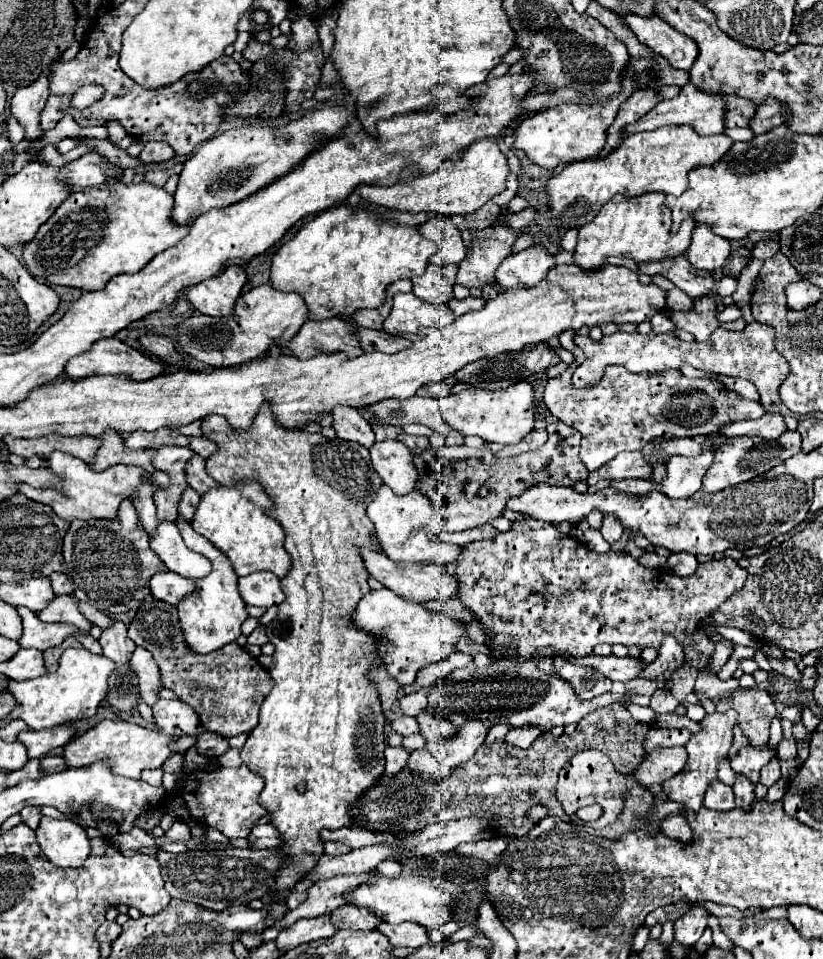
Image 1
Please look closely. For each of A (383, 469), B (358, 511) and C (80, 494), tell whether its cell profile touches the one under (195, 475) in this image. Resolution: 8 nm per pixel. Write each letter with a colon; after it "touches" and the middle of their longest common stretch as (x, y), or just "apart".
A: apart
B: touches (209, 474)
C: apart

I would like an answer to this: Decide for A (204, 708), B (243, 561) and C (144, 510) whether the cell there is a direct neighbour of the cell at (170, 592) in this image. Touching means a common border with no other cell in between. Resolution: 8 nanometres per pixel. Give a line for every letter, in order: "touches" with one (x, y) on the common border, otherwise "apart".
A: touches (163, 600)
B: apart
C: apart

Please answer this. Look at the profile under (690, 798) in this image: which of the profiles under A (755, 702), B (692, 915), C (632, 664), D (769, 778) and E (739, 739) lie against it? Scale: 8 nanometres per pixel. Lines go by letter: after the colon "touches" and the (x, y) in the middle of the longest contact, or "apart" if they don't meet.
A: touches (727, 710)
B: apart
C: apart
D: apart
E: touches (732, 739)

